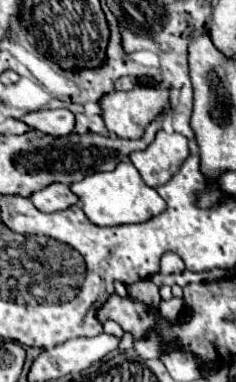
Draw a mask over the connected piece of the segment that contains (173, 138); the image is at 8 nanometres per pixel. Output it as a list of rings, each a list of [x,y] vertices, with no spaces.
[[[159,130],[155,140],[141,152],[133,152],[131,162],[139,170],[143,182],[151,188],[157,188],[171,180],[171,176],[181,168],[181,164],[189,158],[189,142],[185,136],[173,132],[167,134]]]

